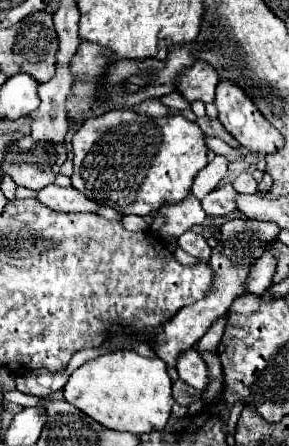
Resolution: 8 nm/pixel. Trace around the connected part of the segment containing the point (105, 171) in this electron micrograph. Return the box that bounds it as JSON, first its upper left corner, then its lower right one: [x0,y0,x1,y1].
[71,110,207,216]

